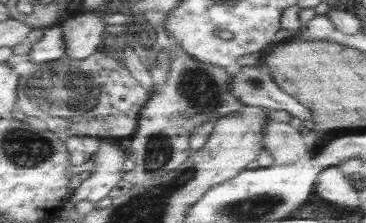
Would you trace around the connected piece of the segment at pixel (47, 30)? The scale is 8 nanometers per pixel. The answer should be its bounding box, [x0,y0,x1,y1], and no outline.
[28,25,67,66]

